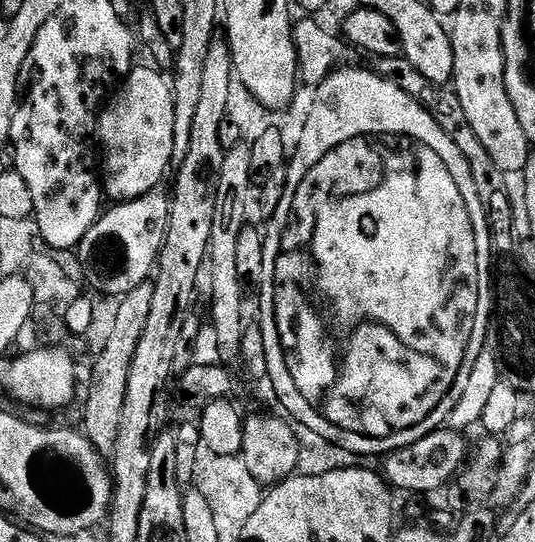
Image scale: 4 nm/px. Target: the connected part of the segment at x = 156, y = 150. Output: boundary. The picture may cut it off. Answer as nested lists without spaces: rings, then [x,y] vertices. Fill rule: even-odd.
[[[138,65],[134,67],[128,76],[122,81],[122,84],[118,87],[118,90],[112,95],[112,98],[106,103],[106,106],[102,109],[100,116],[98,118],[96,133],[97,133],[97,142],[105,152],[105,172],[103,171],[103,187],[106,197],[113,202],[130,202],[133,199],[140,198],[145,192],[151,190],[156,190],[160,187],[160,182],[169,166],[173,162],[173,127],[175,125],[175,112],[174,112],[174,100],[173,92],[168,79],[165,79],[160,75],[162,74],[156,67]]]

